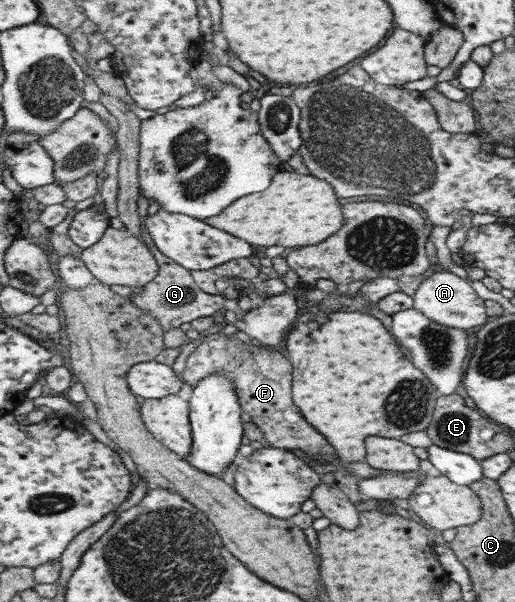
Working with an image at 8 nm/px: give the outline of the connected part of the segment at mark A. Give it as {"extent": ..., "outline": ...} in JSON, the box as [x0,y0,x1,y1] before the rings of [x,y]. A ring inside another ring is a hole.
{"extent":[413,270,490,330],"outline":[[[448,270],[436,272],[425,278],[417,288],[413,298],[416,310],[421,310],[427,317],[452,328],[470,330],[470,328],[485,325],[490,319],[486,314],[484,298],[480,298],[478,292],[470,286],[470,280],[464,277],[460,278],[458,274]]]}

